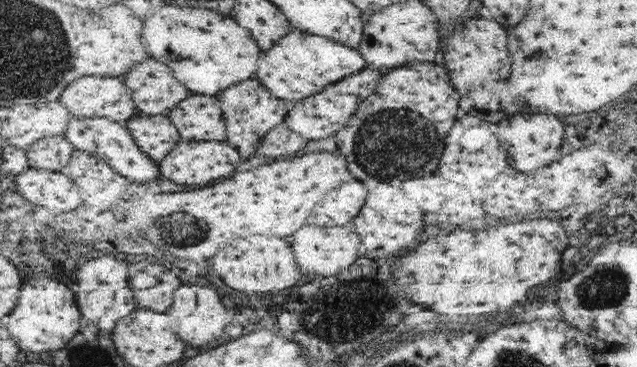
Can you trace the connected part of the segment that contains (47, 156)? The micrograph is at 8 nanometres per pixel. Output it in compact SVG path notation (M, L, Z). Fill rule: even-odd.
M57 135L41 139L26 151L30 167L58 173L70 164L75 148L64 136Z

